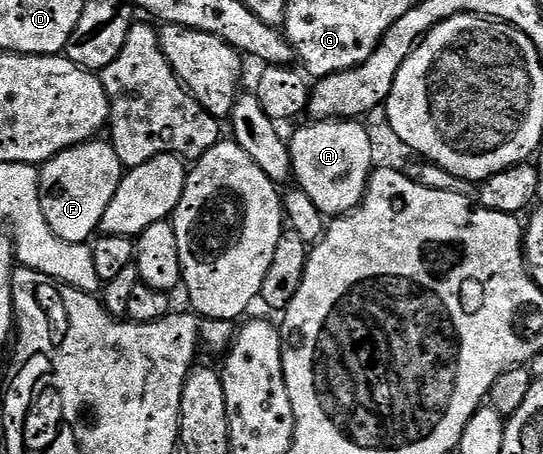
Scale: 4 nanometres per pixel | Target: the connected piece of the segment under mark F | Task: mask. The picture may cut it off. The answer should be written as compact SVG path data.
M100 142L79 143L39 168L42 213L46 213L50 229L62 237L62 241L88 243L100 231L102 213L106 213L106 205L114 201L114 193L118 193L118 185L126 174L111 142Z

